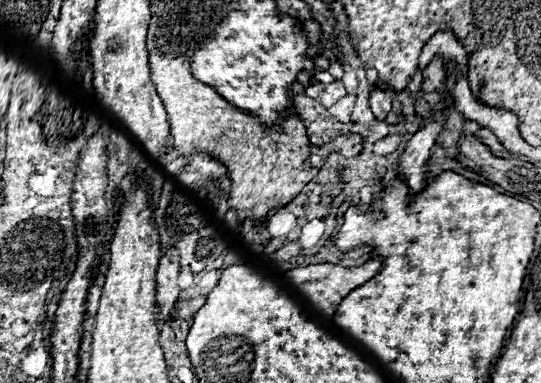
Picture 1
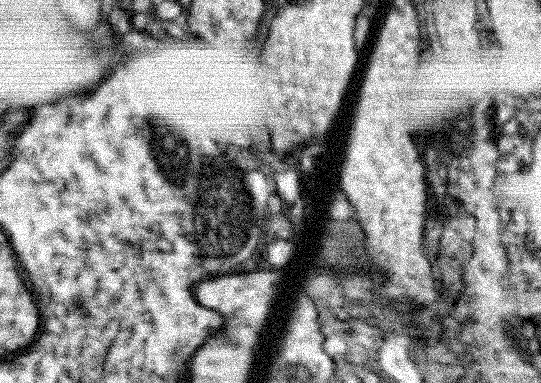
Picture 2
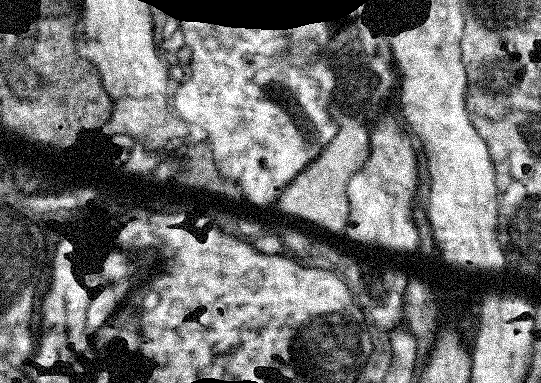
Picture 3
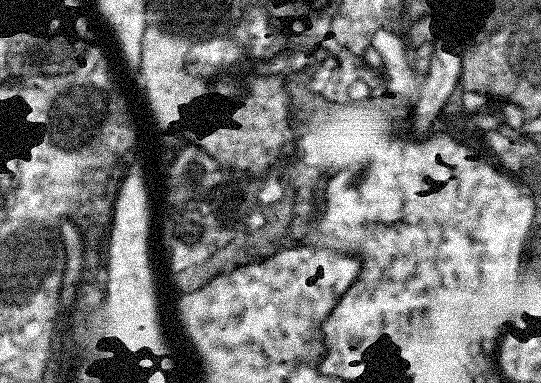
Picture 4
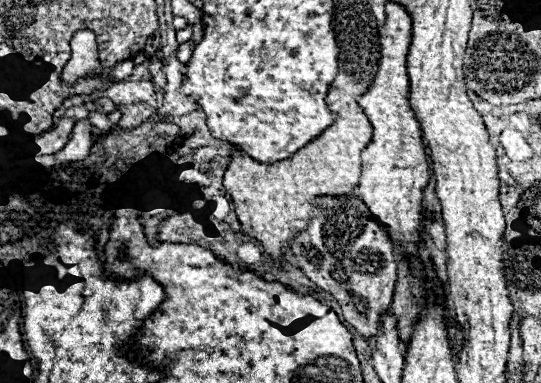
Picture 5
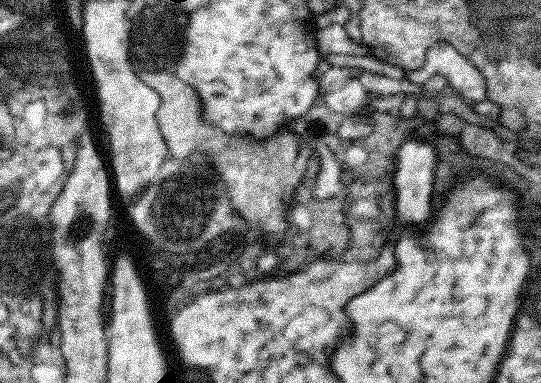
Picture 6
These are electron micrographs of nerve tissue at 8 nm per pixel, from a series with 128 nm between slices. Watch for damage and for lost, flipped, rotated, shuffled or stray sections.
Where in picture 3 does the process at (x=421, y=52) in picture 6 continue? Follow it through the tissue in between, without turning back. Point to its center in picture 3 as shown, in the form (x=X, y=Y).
(x=47, y=100)

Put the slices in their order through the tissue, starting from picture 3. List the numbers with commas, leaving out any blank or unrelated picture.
3, 5, 6, 1, 4, 2

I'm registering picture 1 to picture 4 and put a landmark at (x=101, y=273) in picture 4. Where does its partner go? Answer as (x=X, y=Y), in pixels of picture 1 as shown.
(x=99, y=263)

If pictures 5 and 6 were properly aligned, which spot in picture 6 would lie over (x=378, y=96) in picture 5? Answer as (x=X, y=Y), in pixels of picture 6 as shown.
(x=139, y=98)

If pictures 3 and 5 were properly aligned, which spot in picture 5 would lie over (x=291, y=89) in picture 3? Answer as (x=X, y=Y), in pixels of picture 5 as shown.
(x=298, y=60)

